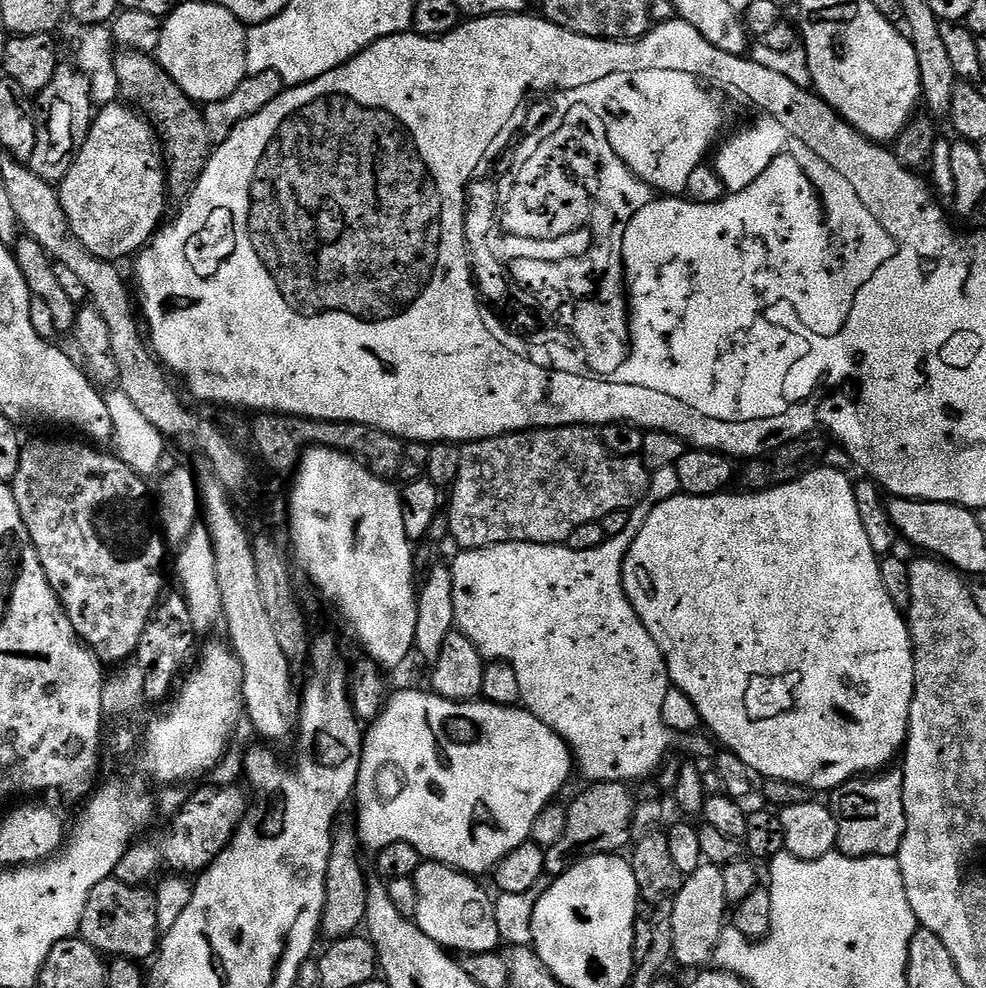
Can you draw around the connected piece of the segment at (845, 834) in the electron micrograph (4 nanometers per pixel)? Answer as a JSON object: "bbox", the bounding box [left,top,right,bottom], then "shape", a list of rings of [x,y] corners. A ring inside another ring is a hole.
{"bbox":[830,766,906,858],"shape":[[[892,766],[879,774],[867,778],[847,780],[842,786],[831,789],[830,807],[834,822],[838,826],[835,851],[850,858],[870,858],[871,856],[899,857],[902,838],[906,834],[906,806],[904,805],[904,774],[899,767]]]}

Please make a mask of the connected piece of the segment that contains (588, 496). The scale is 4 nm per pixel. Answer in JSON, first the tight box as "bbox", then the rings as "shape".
{"bbox":[446,424,650,549],"shape":[[[587,424],[562,426],[561,428],[536,428],[532,432],[510,432],[502,436],[495,436],[489,440],[473,440],[460,448],[462,466],[458,466],[458,478],[452,483],[450,495],[452,501],[448,504],[448,520],[446,528],[461,545],[461,549],[489,548],[495,544],[564,544],[571,541],[574,530],[586,523],[601,523],[607,516],[615,512],[627,513],[638,504],[645,503],[648,495],[650,473],[648,467],[640,461],[639,456],[615,456],[606,450],[600,441],[600,433],[595,427]]]}

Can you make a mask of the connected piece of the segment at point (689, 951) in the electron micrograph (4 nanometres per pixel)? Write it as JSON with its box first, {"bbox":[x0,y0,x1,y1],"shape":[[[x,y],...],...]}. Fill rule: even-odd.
{"bbox":[672,863,730,969],"shape":[[[701,863],[700,868],[694,870],[694,874],[686,877],[680,891],[672,900],[672,905],[674,906],[672,960],[684,968],[703,969],[716,952],[720,935],[724,933],[726,927],[726,913],[730,908],[726,898],[726,886],[722,883],[721,865]]]}

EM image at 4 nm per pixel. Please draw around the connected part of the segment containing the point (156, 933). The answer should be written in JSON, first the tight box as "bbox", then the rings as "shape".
{"bbox":[78,878,162,962],"shape":[[[109,878],[98,882],[94,890],[90,890],[90,898],[86,902],[86,910],[82,914],[82,922],[78,933],[79,939],[86,941],[90,946],[94,946],[97,952],[108,958],[123,958],[144,962],[144,959],[155,957],[158,945],[162,939],[162,933],[158,928],[156,897],[144,886],[127,884],[115,878]]]}

